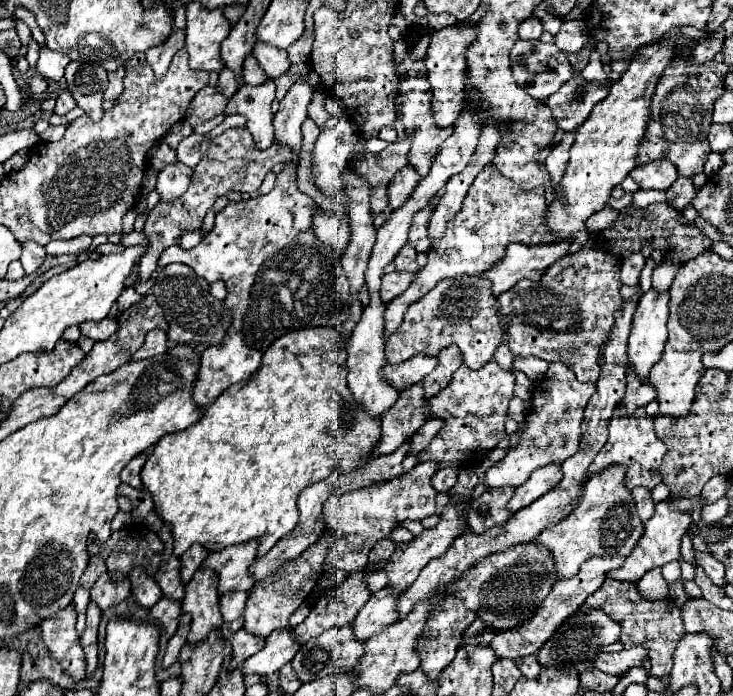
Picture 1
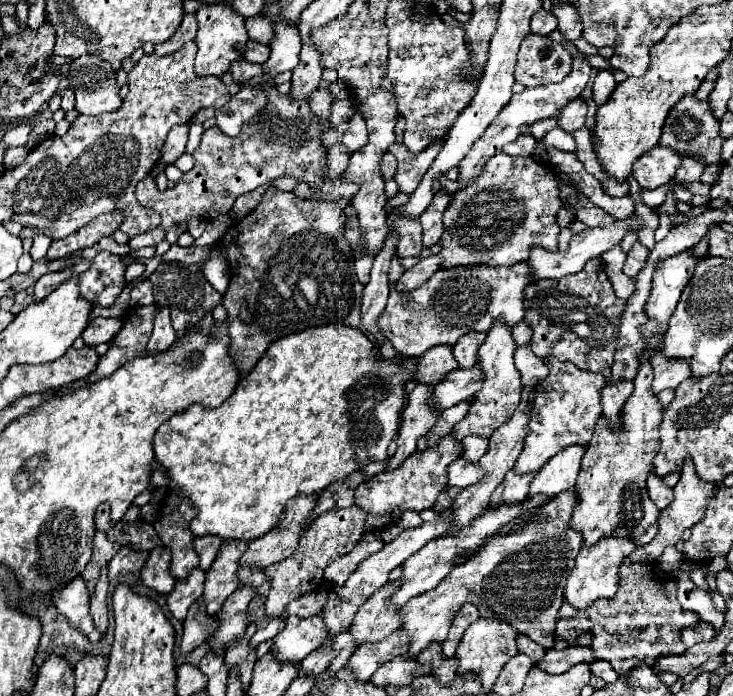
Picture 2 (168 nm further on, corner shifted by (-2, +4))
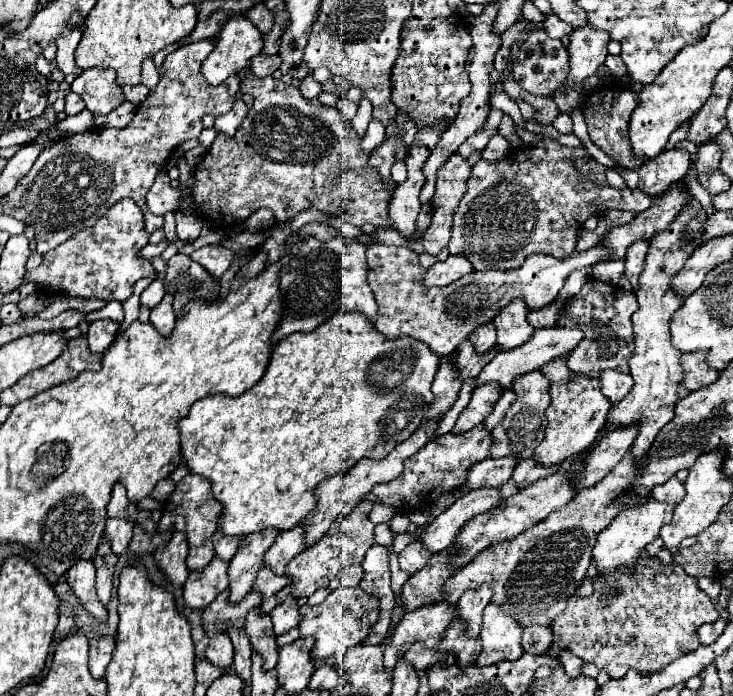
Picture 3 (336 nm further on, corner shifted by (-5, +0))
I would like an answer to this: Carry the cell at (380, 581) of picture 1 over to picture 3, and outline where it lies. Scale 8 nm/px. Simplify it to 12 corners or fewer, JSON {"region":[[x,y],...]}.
{"region":[[417,540],[399,554],[399,566],[411,576],[427,564],[429,550]]}

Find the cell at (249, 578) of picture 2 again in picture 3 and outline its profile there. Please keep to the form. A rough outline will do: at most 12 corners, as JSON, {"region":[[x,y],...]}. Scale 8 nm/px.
{"region":[[303,530],[277,536],[263,566],[283,574],[287,562],[305,550]]}

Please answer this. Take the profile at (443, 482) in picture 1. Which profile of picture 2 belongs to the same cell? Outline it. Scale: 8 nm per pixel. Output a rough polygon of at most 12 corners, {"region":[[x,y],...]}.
{"region":[[464,458],[448,466],[448,484],[466,488],[480,482],[484,468]]}

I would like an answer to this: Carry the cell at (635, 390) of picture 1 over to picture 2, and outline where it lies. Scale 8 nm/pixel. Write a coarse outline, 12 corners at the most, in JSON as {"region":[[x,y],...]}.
{"region":[[652,356],[654,392],[678,388],[692,376],[688,362]]}

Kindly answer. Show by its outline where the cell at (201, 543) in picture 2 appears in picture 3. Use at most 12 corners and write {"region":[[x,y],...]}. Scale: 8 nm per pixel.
{"region":[[217,536],[215,556],[229,562],[241,538]]}

